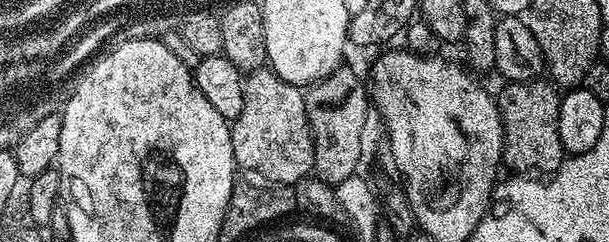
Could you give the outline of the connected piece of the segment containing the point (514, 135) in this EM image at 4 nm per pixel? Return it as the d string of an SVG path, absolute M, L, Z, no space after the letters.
M545 79L515 80L505 85L502 93L497 93L498 112L502 116L502 129L504 130L504 146L502 147L502 162L508 169L518 174L553 174L561 166L564 153L560 142L560 102L562 96L553 83Z

